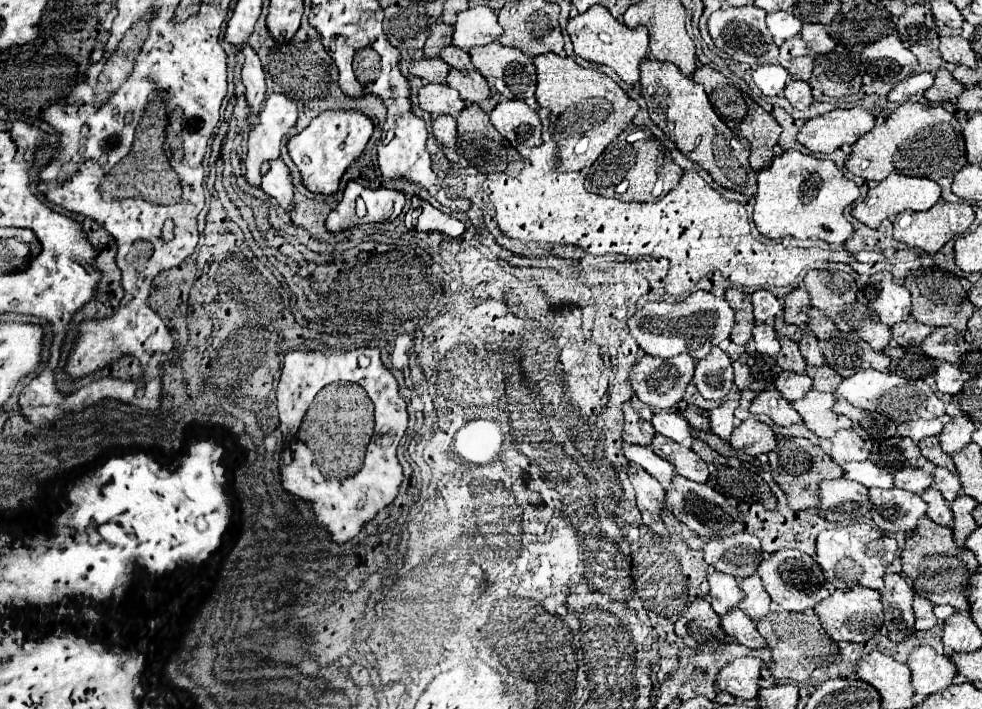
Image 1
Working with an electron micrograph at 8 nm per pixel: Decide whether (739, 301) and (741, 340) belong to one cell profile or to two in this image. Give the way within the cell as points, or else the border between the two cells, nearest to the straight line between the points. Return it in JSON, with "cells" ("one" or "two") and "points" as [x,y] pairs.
{"cells":"one","points":[[740,306],[748,309]]}

